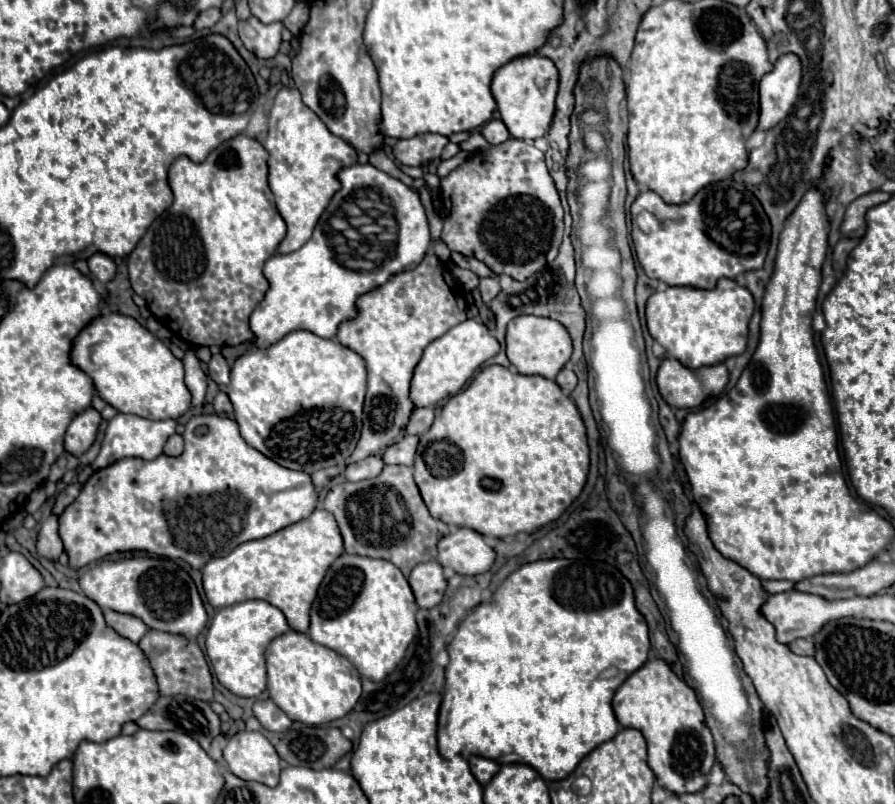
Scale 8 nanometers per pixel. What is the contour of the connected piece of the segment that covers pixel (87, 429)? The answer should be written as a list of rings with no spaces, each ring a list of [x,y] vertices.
[[[88,408],[84,412],[80,412],[76,418],[72,418],[68,430],[66,430],[66,440],[64,440],[64,448],[70,454],[84,454],[98,432],[98,424],[100,424],[100,414],[94,408]]]

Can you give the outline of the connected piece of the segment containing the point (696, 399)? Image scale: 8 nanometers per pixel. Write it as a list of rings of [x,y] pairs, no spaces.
[[[664,358],[656,374],[656,384],[672,408],[696,408],[726,388],[728,370],[724,364],[690,370],[676,358]]]

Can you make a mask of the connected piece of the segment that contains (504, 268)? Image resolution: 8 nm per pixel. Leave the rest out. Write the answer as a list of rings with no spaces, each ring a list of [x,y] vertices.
[[[510,138],[500,146],[492,146],[482,156],[474,154],[446,178],[442,178],[440,192],[444,204],[442,242],[450,250],[484,262],[496,276],[508,274],[518,282],[528,280],[532,274],[536,274],[556,258],[564,234],[564,210],[558,190],[548,174],[544,152],[536,146],[528,146],[524,140]]]

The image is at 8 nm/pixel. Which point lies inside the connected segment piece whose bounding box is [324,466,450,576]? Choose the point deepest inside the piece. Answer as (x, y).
(384, 517)

